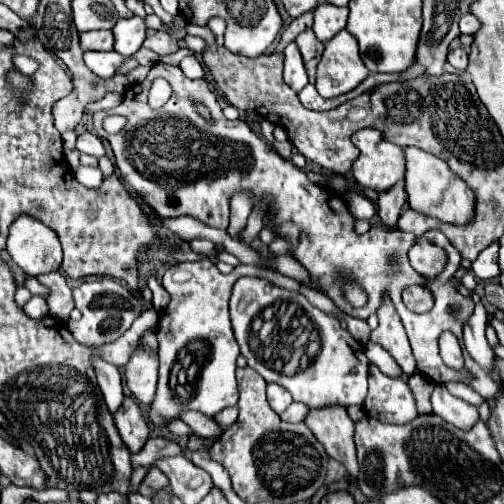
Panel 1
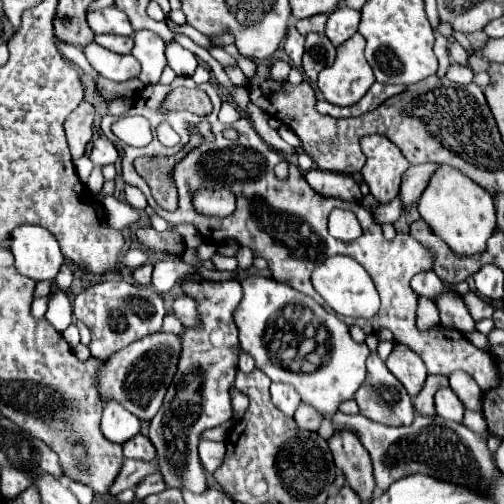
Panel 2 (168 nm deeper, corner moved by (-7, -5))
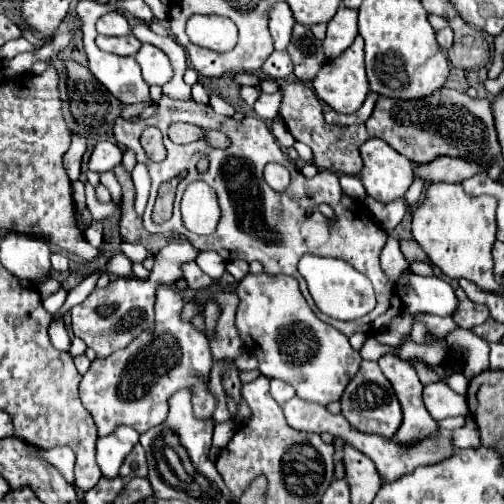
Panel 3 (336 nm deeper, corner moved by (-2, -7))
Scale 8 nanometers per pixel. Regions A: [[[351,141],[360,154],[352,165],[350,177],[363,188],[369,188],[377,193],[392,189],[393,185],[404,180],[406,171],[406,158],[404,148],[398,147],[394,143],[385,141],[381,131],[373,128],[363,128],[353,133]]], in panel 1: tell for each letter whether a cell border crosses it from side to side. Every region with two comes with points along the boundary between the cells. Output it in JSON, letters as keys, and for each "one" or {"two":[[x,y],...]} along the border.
{"A":"one"}

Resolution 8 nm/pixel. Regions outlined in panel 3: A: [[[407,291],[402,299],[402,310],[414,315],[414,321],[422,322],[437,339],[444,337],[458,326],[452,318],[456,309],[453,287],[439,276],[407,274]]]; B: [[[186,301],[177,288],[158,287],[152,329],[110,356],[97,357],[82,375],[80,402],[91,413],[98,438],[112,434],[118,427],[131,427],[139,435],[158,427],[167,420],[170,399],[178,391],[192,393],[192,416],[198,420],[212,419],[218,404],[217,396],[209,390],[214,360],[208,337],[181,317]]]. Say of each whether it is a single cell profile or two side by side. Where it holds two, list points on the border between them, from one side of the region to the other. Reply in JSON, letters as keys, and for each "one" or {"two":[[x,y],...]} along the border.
{"A":{"two":[[414,315],[425,311],[439,316],[451,316]]},"B":"one"}

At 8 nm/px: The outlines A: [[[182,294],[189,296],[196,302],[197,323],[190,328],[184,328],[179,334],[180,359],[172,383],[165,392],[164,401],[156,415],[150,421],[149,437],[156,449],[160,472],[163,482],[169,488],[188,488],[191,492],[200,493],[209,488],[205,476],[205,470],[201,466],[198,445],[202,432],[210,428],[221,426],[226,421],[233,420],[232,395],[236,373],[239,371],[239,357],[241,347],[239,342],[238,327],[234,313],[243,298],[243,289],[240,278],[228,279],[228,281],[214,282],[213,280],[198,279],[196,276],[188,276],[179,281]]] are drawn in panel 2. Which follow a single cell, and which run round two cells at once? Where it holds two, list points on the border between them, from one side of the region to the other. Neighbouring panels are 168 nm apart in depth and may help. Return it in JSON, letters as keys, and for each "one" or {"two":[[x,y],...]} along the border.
{"A":"one"}

